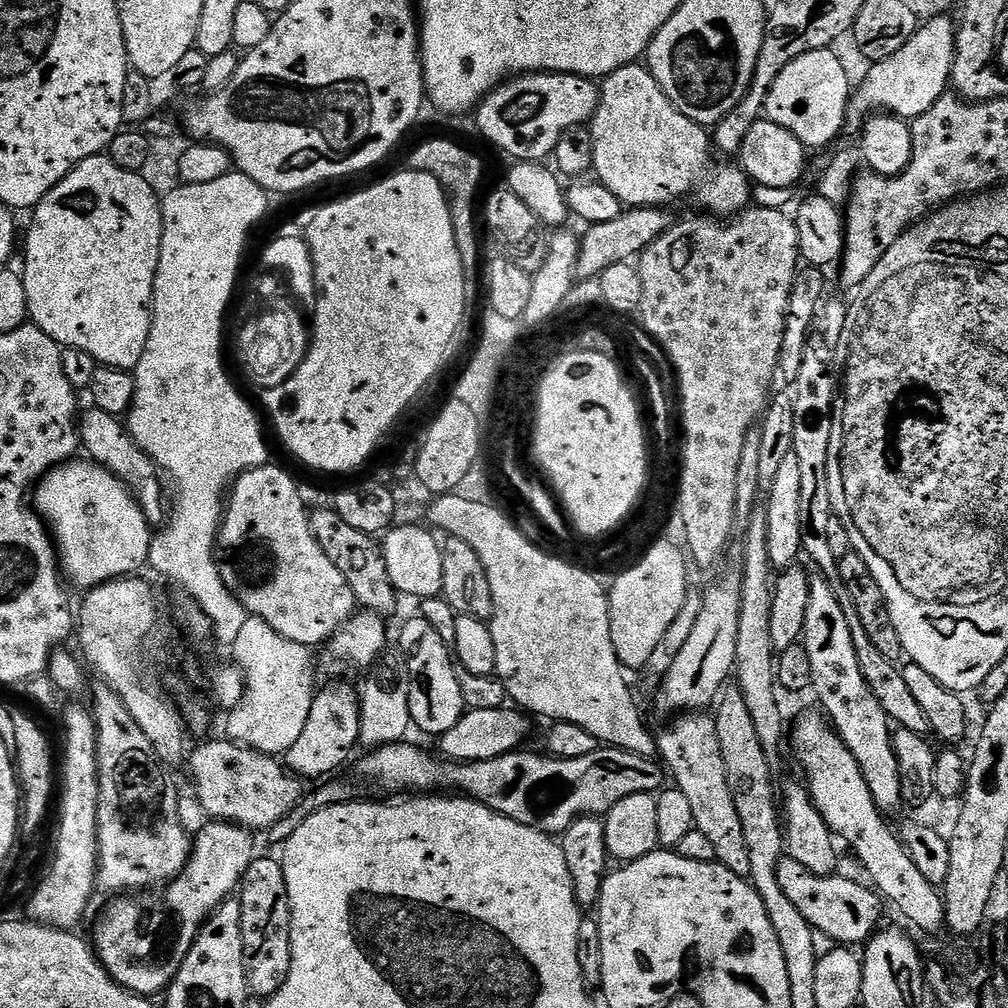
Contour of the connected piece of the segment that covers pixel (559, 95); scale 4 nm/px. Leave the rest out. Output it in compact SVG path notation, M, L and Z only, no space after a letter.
M530 72L499 84L480 101L474 117L477 130L498 151L513 156L513 161L544 162L555 153L563 132L591 121L599 101L600 89L589 77L561 72Z

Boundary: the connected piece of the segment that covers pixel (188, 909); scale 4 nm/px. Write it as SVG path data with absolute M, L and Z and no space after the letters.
M212 820L208 825L201 830L200 833L195 833L192 841L192 852L188 855L188 861L179 876L175 876L173 880L169 880L167 884L163 885L162 890L140 890L135 894L116 894L111 897L112 900L100 912L100 917L96 920L96 925L92 928L92 936L90 935L90 944L94 949L95 956L100 960L100 965L112 975L114 982L118 982L126 990L130 990L139 996L146 996L149 998L156 998L167 989L171 984L173 978L178 974L178 970L182 966L182 962L186 962L186 954L190 954L190 946L194 946L194 942L198 938L201 928L204 927L208 917L215 912L218 905L224 900L229 899L239 889L241 880L244 879L246 870L252 864L254 857L257 855L256 844L252 841L253 833L247 828L241 828L239 824L229 824L222 820Z

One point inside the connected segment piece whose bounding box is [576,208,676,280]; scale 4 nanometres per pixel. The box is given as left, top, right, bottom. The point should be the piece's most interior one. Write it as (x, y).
(605, 244)

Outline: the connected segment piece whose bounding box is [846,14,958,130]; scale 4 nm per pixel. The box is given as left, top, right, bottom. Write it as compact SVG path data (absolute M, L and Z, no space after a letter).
M948 14L925 19L917 27L910 42L906 42L902 50L898 50L898 54L890 54L890 58L875 61L869 67L872 69L865 74L860 89L851 93L847 127L859 129L865 119L873 115L874 110L907 122L926 114L926 110L930 110L930 106L934 106L934 102L938 102L938 98L942 98L949 91L952 63L956 57L957 27L957 21Z

